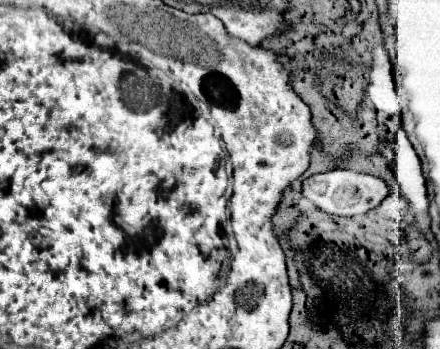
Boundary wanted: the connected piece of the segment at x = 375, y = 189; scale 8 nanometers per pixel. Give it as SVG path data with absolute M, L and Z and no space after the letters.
M345 168L313 174L303 182L301 188L303 198L313 202L319 210L327 214L337 214L337 216L353 216L353 214L363 214L383 202L385 196L391 194L391 188L377 176L363 174L363 172L353 172Z

